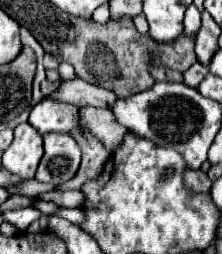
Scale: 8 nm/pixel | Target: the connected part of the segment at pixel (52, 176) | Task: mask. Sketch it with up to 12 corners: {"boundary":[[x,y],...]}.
{"boundary":[[69,133],[43,135],[45,155],[35,179],[73,179],[81,151]]}

